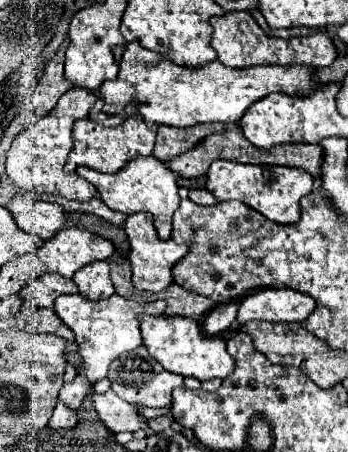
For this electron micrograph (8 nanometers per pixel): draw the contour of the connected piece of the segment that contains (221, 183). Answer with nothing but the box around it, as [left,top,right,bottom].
[205,161,313,225]

